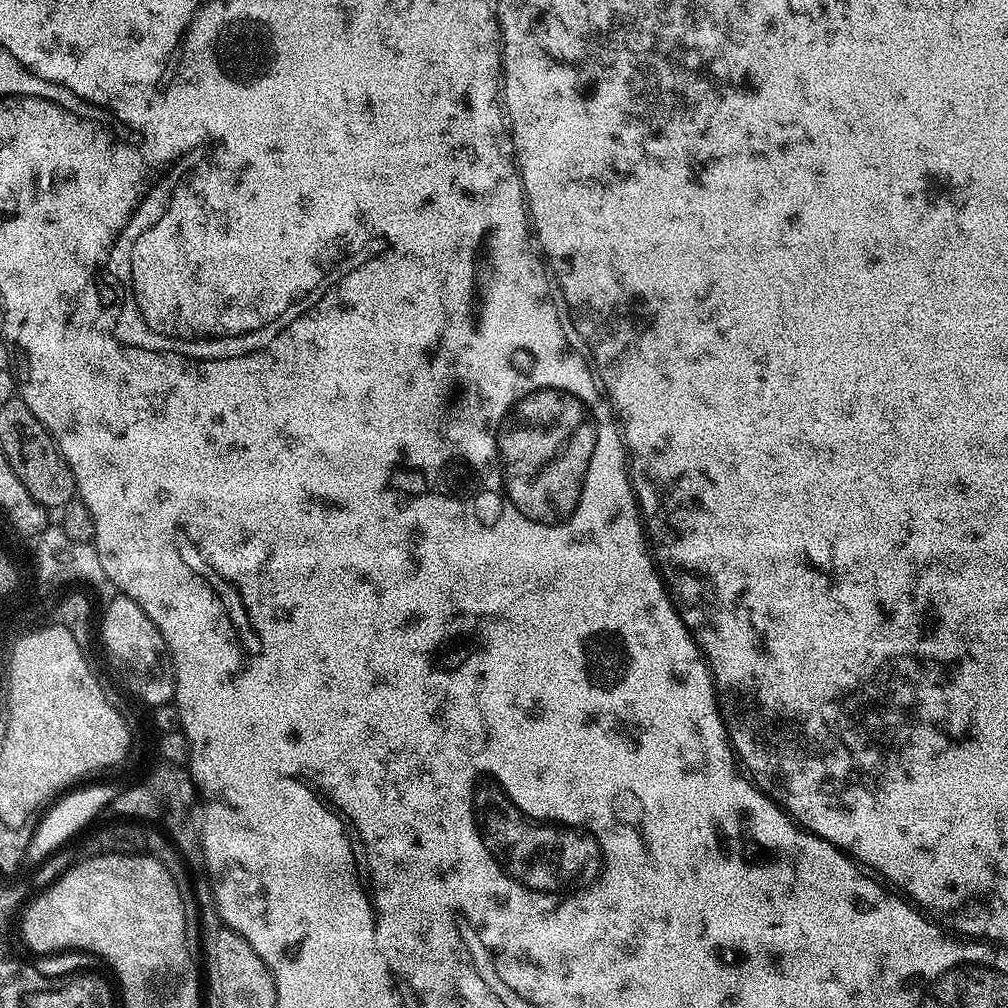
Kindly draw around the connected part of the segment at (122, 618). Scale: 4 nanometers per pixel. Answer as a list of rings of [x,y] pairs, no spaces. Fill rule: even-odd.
[[[117,594],[113,600],[103,605],[104,617],[100,620],[100,636],[104,644],[124,664],[132,667],[136,680],[140,683],[140,696],[155,710],[163,704],[171,704],[176,699],[176,673],[173,672],[168,655],[168,647],[154,622],[146,615],[146,610],[130,598]]]

